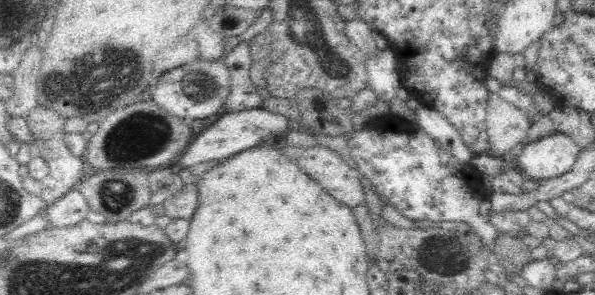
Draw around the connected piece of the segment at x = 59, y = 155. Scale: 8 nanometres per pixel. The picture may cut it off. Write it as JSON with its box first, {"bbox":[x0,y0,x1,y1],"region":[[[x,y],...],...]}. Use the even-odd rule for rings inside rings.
{"bbox":[36,138,89,206],"region":[[[62,138],[43,140],[36,151],[48,165],[50,171],[41,180],[41,198],[47,206],[55,204],[64,197],[89,172],[84,158],[76,157]]]}

